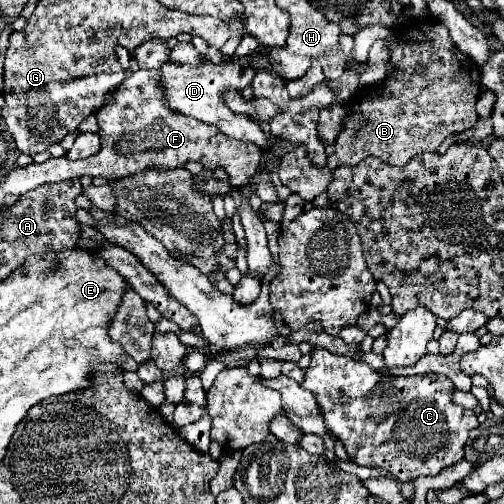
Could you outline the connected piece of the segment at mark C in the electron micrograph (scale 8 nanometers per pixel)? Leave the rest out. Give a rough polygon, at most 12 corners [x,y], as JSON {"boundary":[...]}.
{"boundary":[[312,349],[302,387],[352,463],[398,481],[464,457],[445,375]]}

